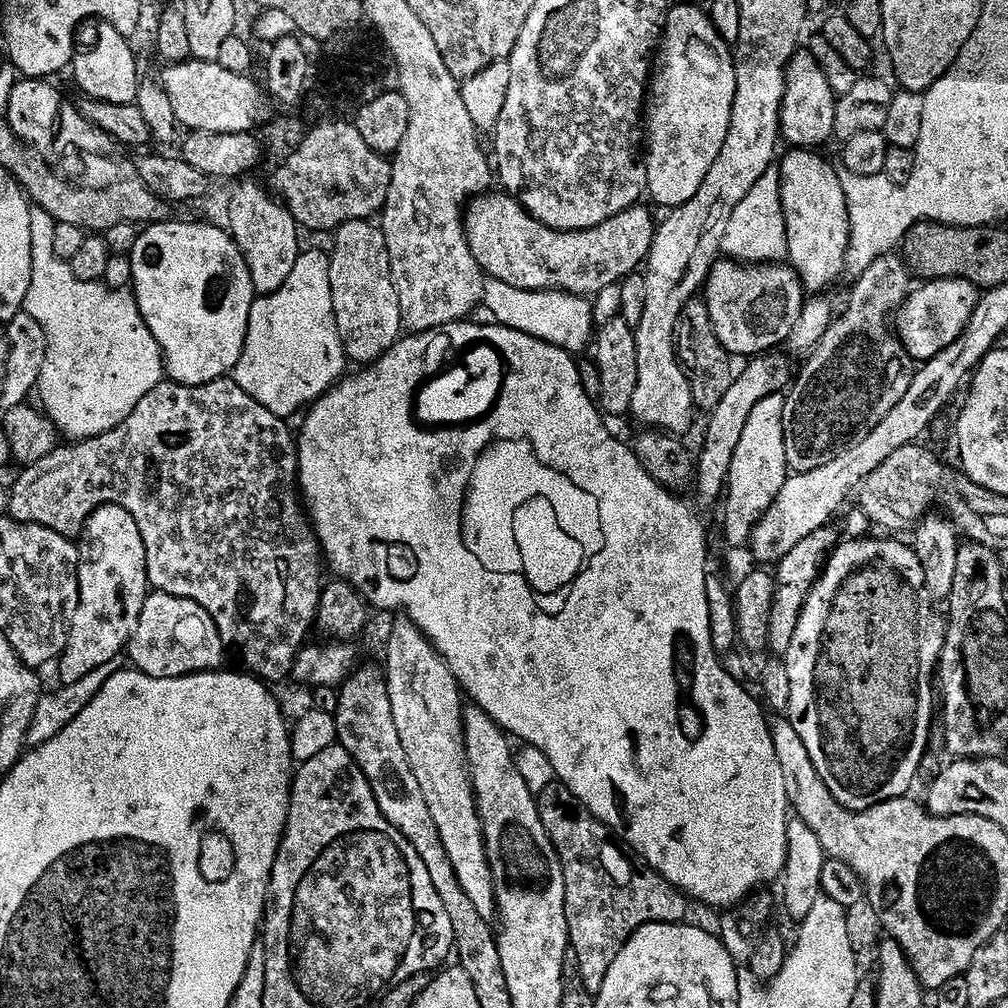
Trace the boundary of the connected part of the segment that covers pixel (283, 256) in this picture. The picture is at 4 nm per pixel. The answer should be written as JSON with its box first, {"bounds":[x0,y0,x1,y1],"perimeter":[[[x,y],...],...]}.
{"bounds":[227,178,302,296],"perimeter":[[[244,178],[235,185],[232,197],[228,200],[227,231],[236,242],[248,274],[252,279],[253,293],[268,296],[276,292],[294,270],[296,257],[302,251],[300,240],[296,237],[298,225],[296,219],[288,213],[288,209],[271,191],[259,188],[252,178]]]}

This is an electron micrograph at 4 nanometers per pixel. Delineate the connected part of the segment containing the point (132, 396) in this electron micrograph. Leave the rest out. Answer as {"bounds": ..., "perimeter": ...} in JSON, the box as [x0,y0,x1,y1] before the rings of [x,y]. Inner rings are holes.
{"bounds":[23,207,166,442],"perimeter":[[[38,207],[32,208],[32,217],[30,218],[32,273],[30,274],[30,284],[26,290],[23,311],[28,312],[30,318],[34,318],[38,322],[40,332],[44,336],[44,354],[40,362],[40,374],[38,377],[38,396],[40,392],[41,402],[39,401],[39,403],[42,405],[42,411],[44,415],[51,420],[57,433],[59,433],[61,437],[69,436],[67,438],[69,441],[79,442],[82,440],[89,440],[95,436],[101,436],[110,430],[114,430],[130,415],[130,413],[132,413],[134,406],[138,406],[140,399],[142,399],[150,390],[154,390],[156,385],[165,379],[166,373],[164,370],[164,358],[160,355],[158,342],[154,342],[154,338],[150,334],[150,330],[142,318],[142,314],[136,305],[135,296],[132,295],[131,291],[105,287],[103,283],[95,280],[82,282],[78,279],[72,273],[71,263],[66,260],[59,260],[54,254],[54,230],[56,229],[56,226],[57,223],[52,219],[52,216],[46,214]]]}

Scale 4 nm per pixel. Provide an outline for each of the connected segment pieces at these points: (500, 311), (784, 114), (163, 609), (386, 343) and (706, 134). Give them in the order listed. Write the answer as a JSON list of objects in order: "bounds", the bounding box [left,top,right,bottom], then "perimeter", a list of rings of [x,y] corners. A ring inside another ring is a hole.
[{"bounds":[482,278,594,354],"perimeter":[[[488,278],[482,284],[482,304],[488,307],[488,312],[495,323],[504,328],[513,328],[522,334],[530,334],[547,344],[558,346],[564,352],[579,354],[592,343],[594,335],[593,305],[585,297],[572,296],[569,292],[531,292],[530,290],[518,290],[514,286],[506,286],[506,282]]]},{"bounds":[780,50,838,150],"perimeter":[[[798,50],[792,55],[784,74],[784,97],[780,103],[780,134],[796,150],[812,150],[829,135],[836,125],[838,96],[828,85],[828,79],[819,64],[812,59],[811,51]]]},{"bounds":[127,591,226,678],"perimeter":[[[153,591],[142,606],[138,626],[128,641],[127,655],[132,655],[135,671],[154,678],[193,676],[196,672],[210,672],[221,667],[226,649],[218,634],[218,626],[193,600]]]},{"bounds":[328,220,402,366],"perimeter":[[[352,220],[335,229],[336,241],[328,256],[330,274],[330,294],[334,302],[334,318],[340,341],[344,344],[344,355],[349,361],[357,360],[357,365],[367,366],[383,356],[402,336],[402,321],[392,276],[388,273],[388,261],[384,254],[384,235],[379,227],[368,220]]]},{"bounds":[642,4,736,210],"perimeter":[[[680,4],[674,8],[667,13],[662,28],[662,43],[658,48],[660,69],[657,72],[655,69],[646,96],[646,159],[642,164],[643,175],[648,175],[649,194],[658,203],[665,204],[668,210],[688,202],[698,186],[702,186],[710,166],[726,142],[736,93],[736,65],[731,55],[720,53],[722,41],[709,20],[709,13],[692,4]]]}]

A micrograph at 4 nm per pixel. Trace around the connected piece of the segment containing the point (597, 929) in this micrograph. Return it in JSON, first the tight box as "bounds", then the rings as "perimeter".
{"bounds":[536,782,690,994],"perimeter":[[[553,782],[546,786],[538,794],[536,805],[542,818],[542,826],[562,866],[568,942],[571,955],[576,955],[576,964],[580,967],[578,980],[588,992],[595,994],[602,990],[602,982],[606,982],[606,974],[614,958],[624,949],[624,944],[632,933],[648,924],[681,923],[687,917],[684,915],[688,912],[690,900],[673,884],[666,882],[655,870],[649,868],[635,852],[625,847],[620,837],[612,834],[612,829],[591,816],[565,784]]]}

